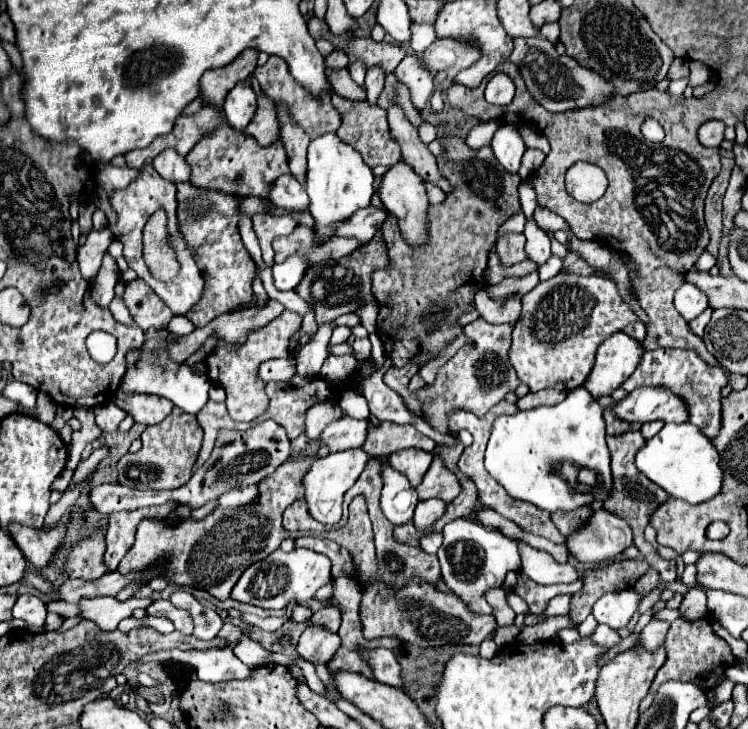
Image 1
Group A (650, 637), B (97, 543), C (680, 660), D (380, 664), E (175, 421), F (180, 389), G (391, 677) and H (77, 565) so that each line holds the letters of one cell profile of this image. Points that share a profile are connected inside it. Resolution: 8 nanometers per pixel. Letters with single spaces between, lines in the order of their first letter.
A
B H
C
D G
E
F

